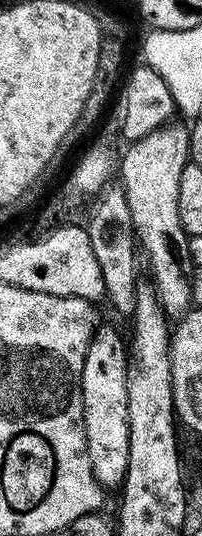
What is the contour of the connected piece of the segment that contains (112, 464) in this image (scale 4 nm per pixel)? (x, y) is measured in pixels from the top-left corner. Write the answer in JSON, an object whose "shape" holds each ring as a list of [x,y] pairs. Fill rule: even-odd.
{"shape":[[[113,328],[96,329],[93,343],[89,345],[83,374],[81,396],[85,400],[85,441],[93,473],[102,488],[120,489],[125,482],[131,454],[131,418],[129,417],[129,395],[127,382],[131,356],[125,353],[125,344]]]}

